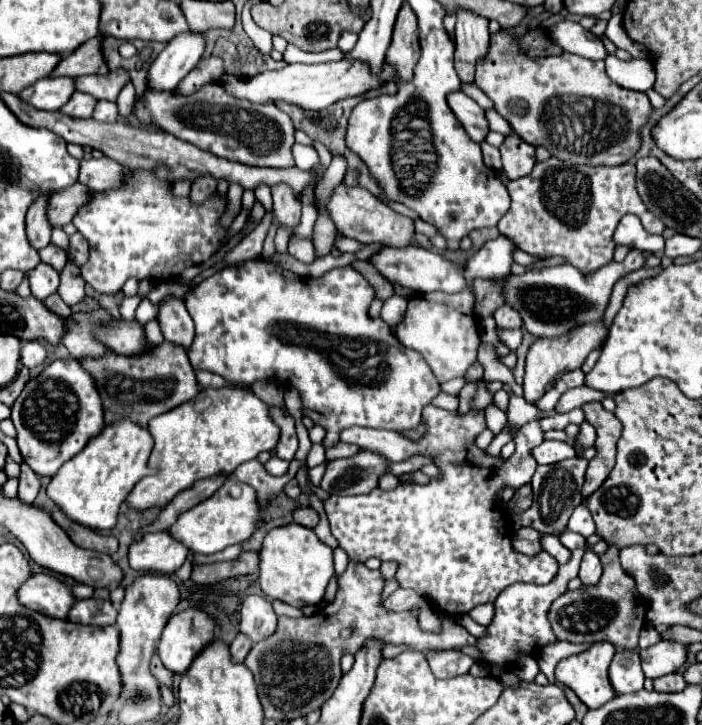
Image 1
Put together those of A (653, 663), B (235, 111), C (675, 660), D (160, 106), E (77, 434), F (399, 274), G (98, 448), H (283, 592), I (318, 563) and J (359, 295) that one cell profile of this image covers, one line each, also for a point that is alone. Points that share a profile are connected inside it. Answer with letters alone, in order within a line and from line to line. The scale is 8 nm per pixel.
A C
B D
E
F
G
H I
J

